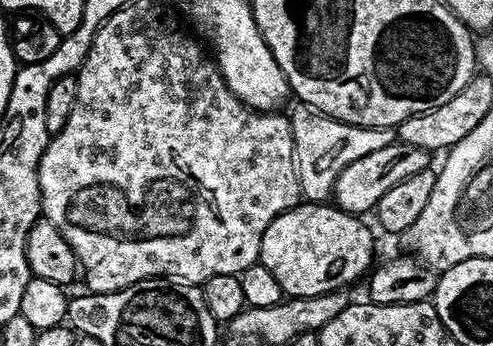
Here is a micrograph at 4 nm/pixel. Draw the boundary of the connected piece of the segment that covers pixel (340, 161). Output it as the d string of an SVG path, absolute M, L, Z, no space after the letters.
M300 103L290 113L292 122L292 144L296 150L296 173L300 177L301 194L309 202L320 203L331 198L332 188L338 175L354 159L362 159L362 155L370 155L370 151L378 151L378 147L393 144L392 129L363 129L360 125L348 125L345 121L336 121L325 113L318 113Z

